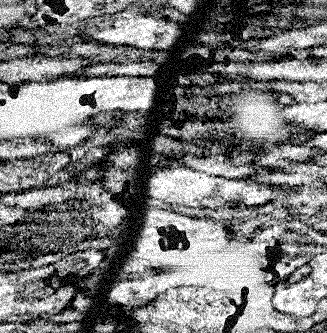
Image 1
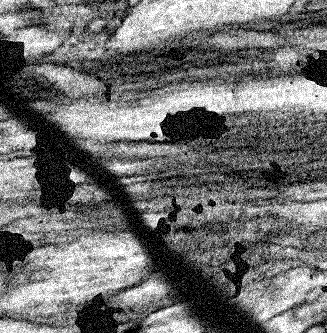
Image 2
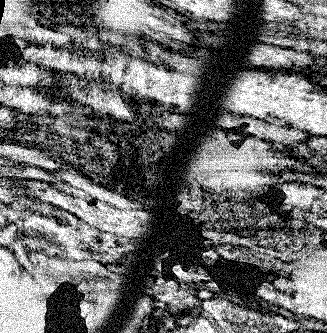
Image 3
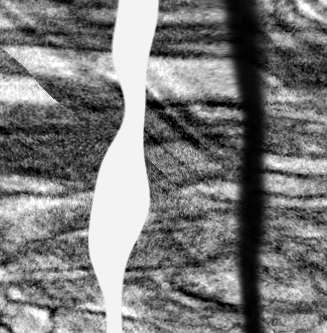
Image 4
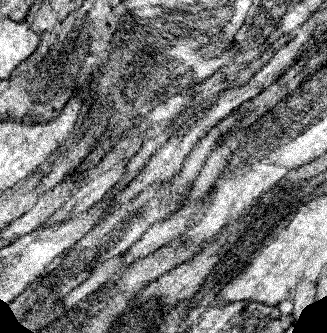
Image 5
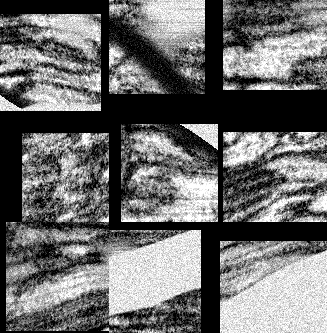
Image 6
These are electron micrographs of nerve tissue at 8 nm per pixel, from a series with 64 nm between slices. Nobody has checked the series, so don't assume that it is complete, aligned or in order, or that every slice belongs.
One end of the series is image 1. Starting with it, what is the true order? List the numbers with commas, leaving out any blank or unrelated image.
1, 3, 4, 2, 6, 5

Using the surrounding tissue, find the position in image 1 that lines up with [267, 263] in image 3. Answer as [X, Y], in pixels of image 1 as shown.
[35, 280]

